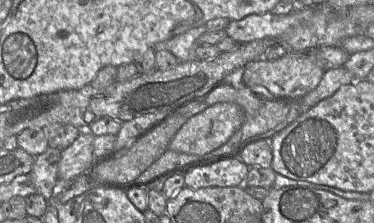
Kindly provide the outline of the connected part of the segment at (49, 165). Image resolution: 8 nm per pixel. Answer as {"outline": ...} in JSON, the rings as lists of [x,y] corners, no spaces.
{"outline":[[[49,147],[44,153],[35,157],[33,168],[30,172],[32,181],[38,194],[46,200],[54,195],[54,187],[58,183],[58,165],[61,151]]]}

